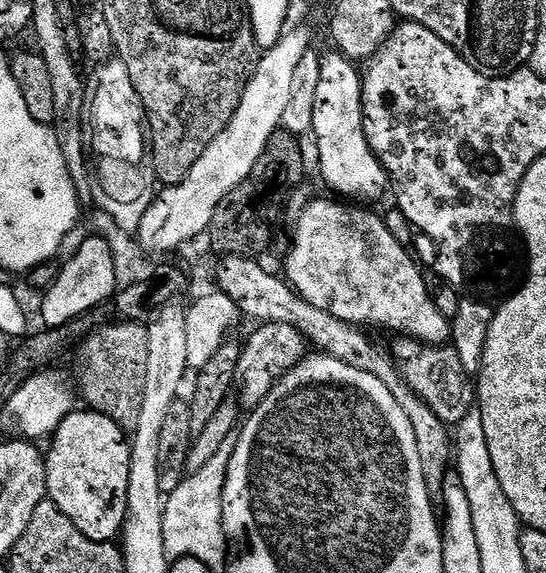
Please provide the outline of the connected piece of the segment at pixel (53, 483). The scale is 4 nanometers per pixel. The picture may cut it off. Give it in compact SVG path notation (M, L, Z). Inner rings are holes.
M76 409L72 411L70 415L65 417L65 421L59 423L59 428L55 430L50 443L51 448L46 448L45 451L45 458L47 461L47 499L50 500L50 502L55 503L57 509L61 509L61 513L65 513L65 517L69 517L69 521L73 521L73 525L77 525L77 529L81 529L81 533L85 533L85 537L89 537L93 541L101 541L102 543L109 543L118 540L120 538L120 531L123 527L123 522L125 521L130 473L131 444L128 436L125 434L124 428L118 427L108 415L103 415L97 410Z

